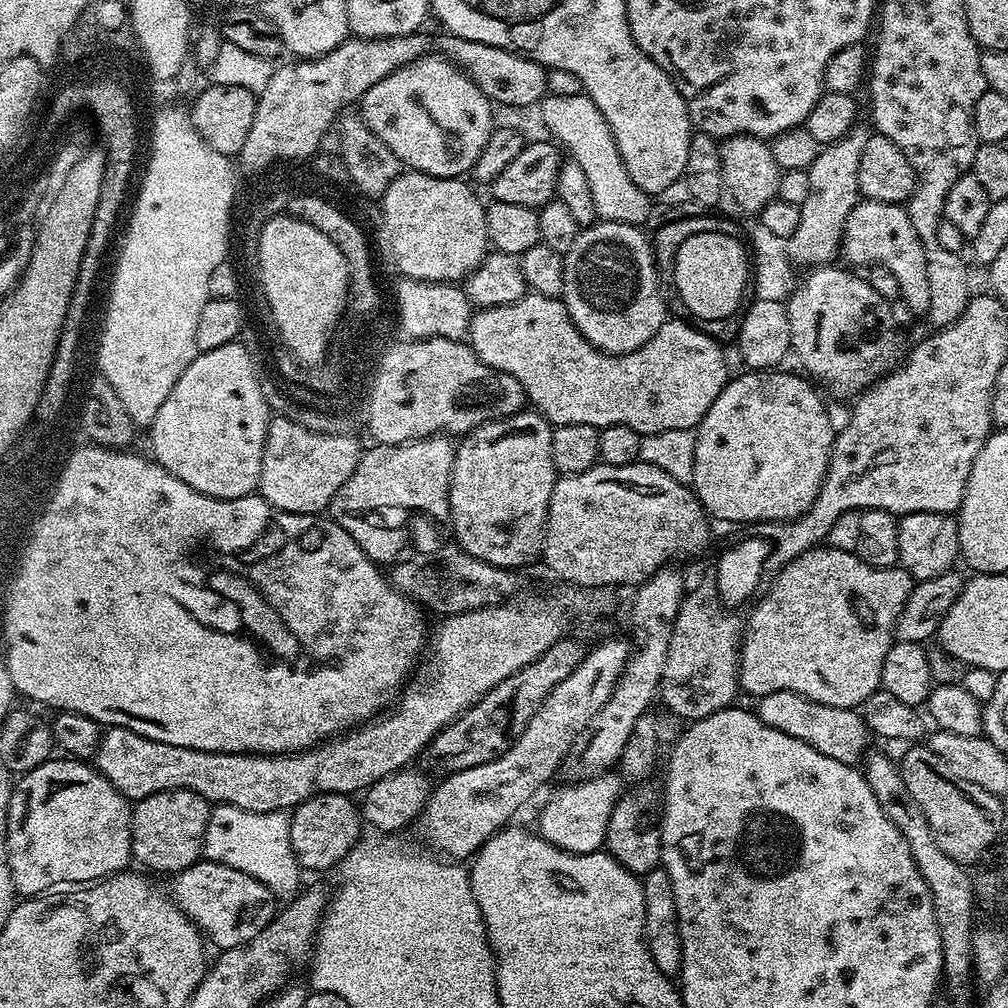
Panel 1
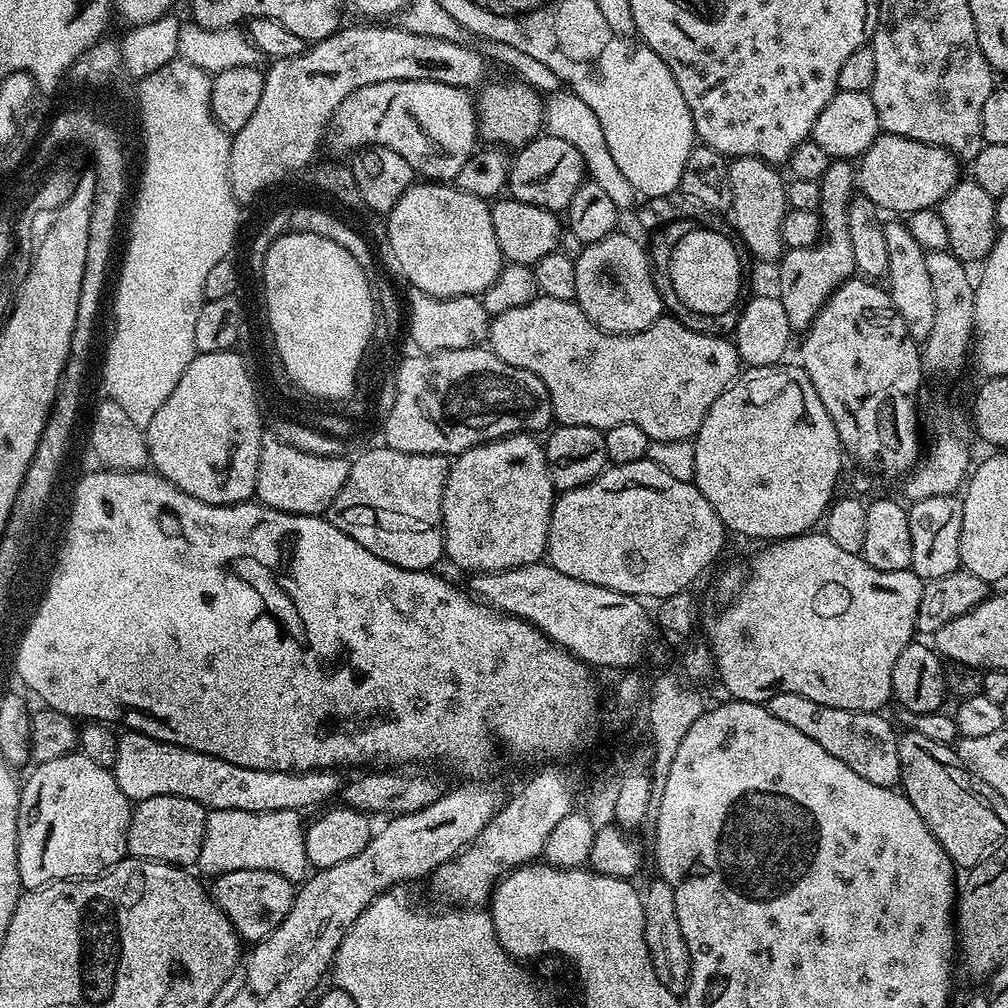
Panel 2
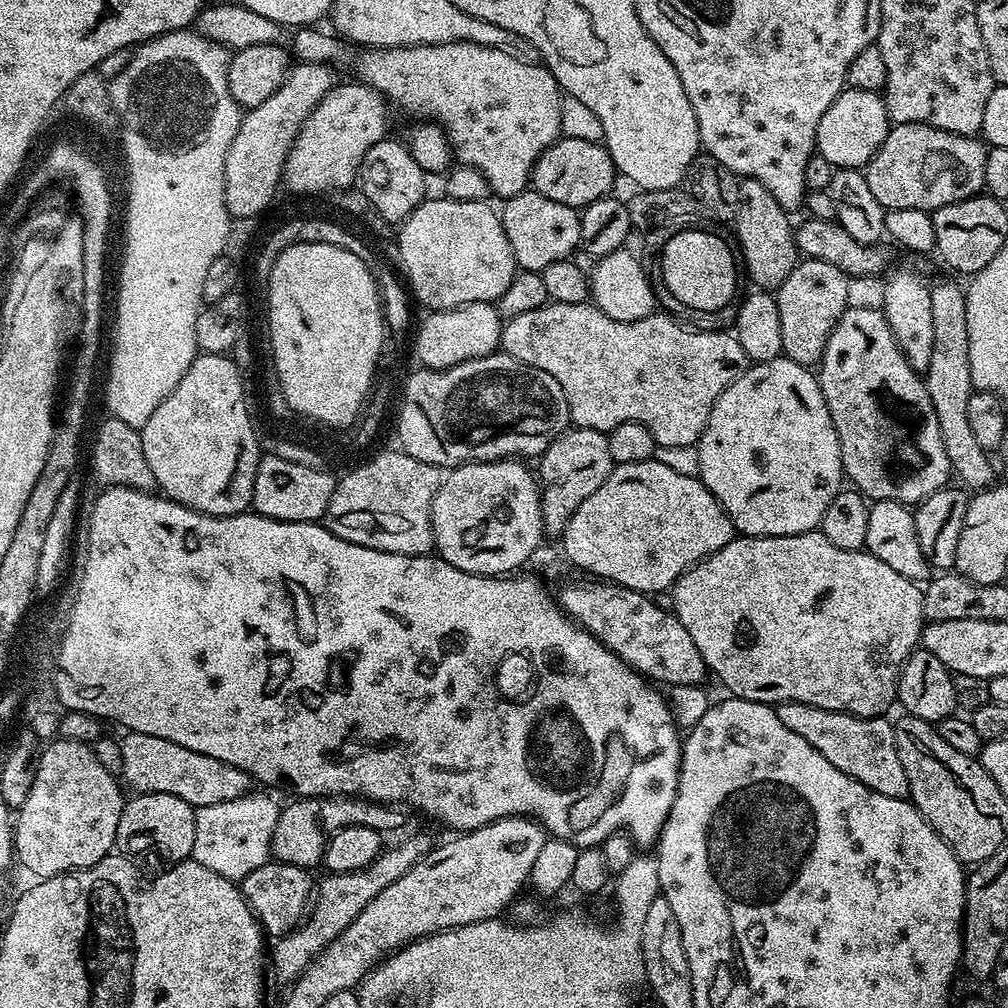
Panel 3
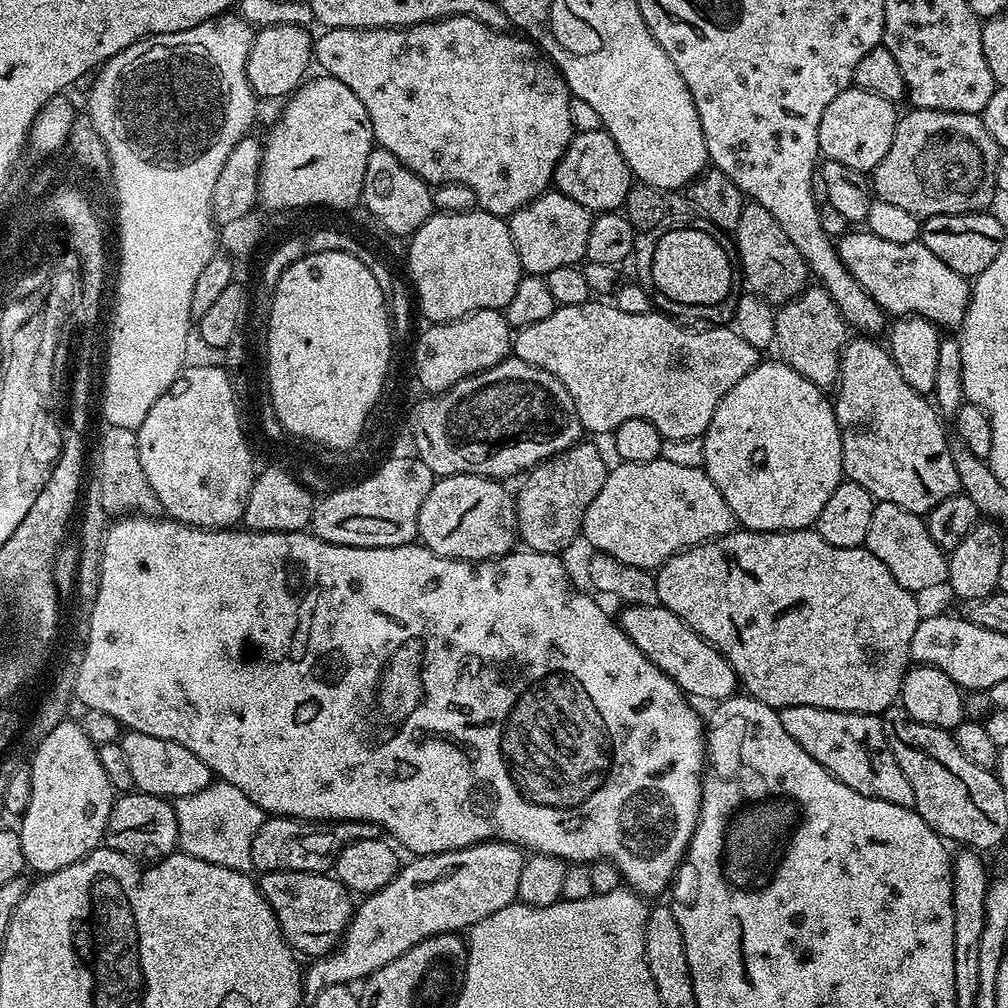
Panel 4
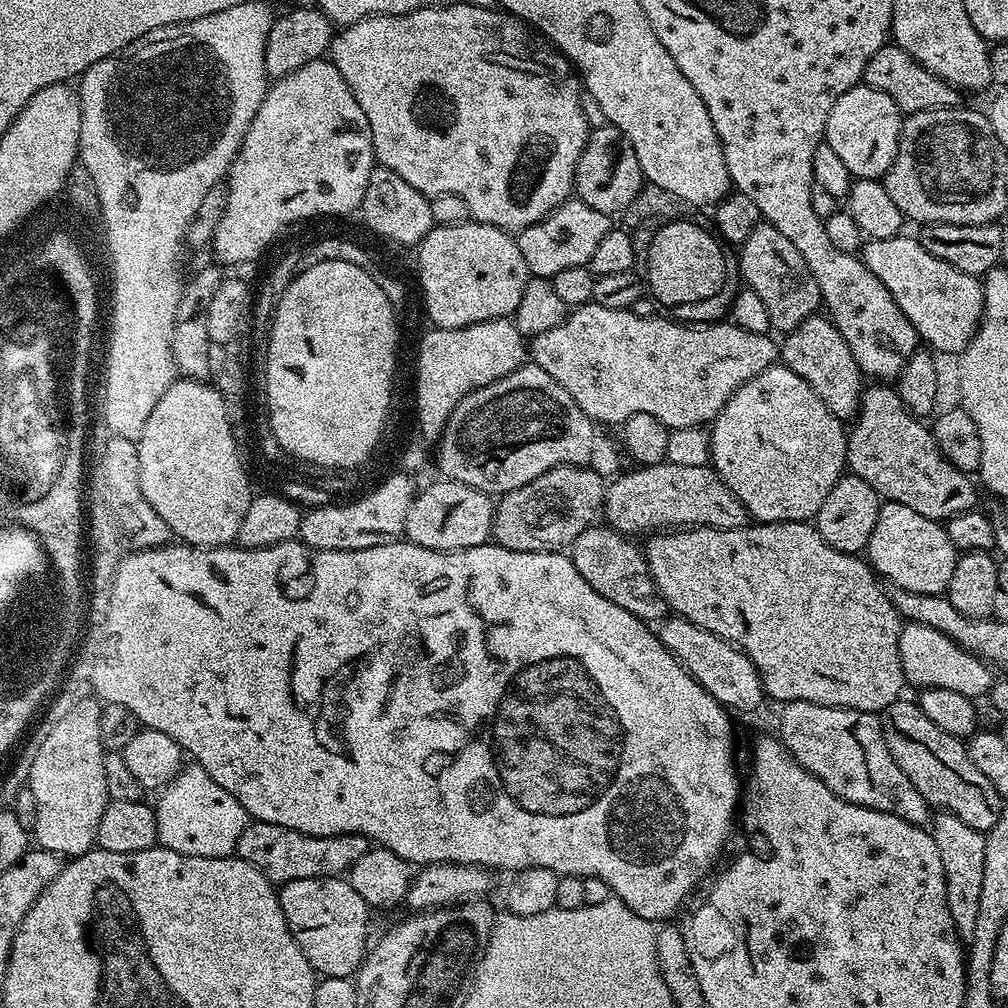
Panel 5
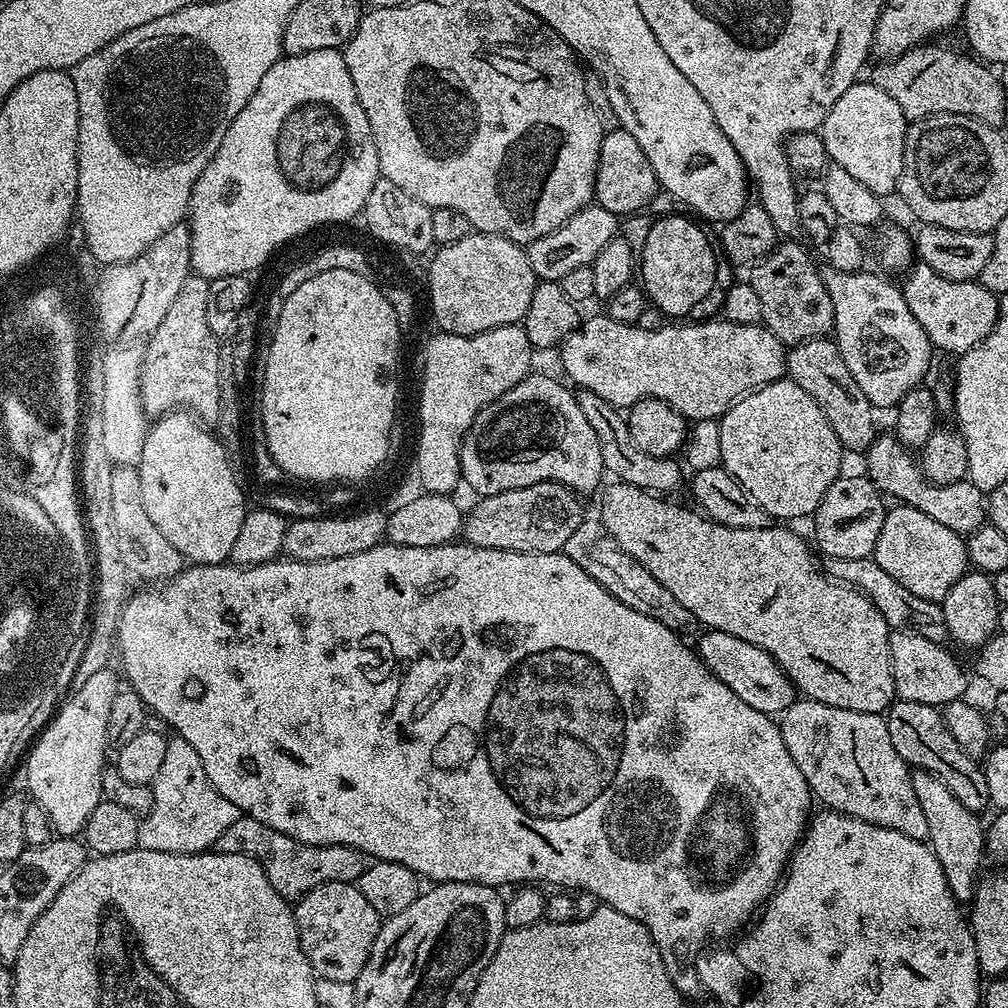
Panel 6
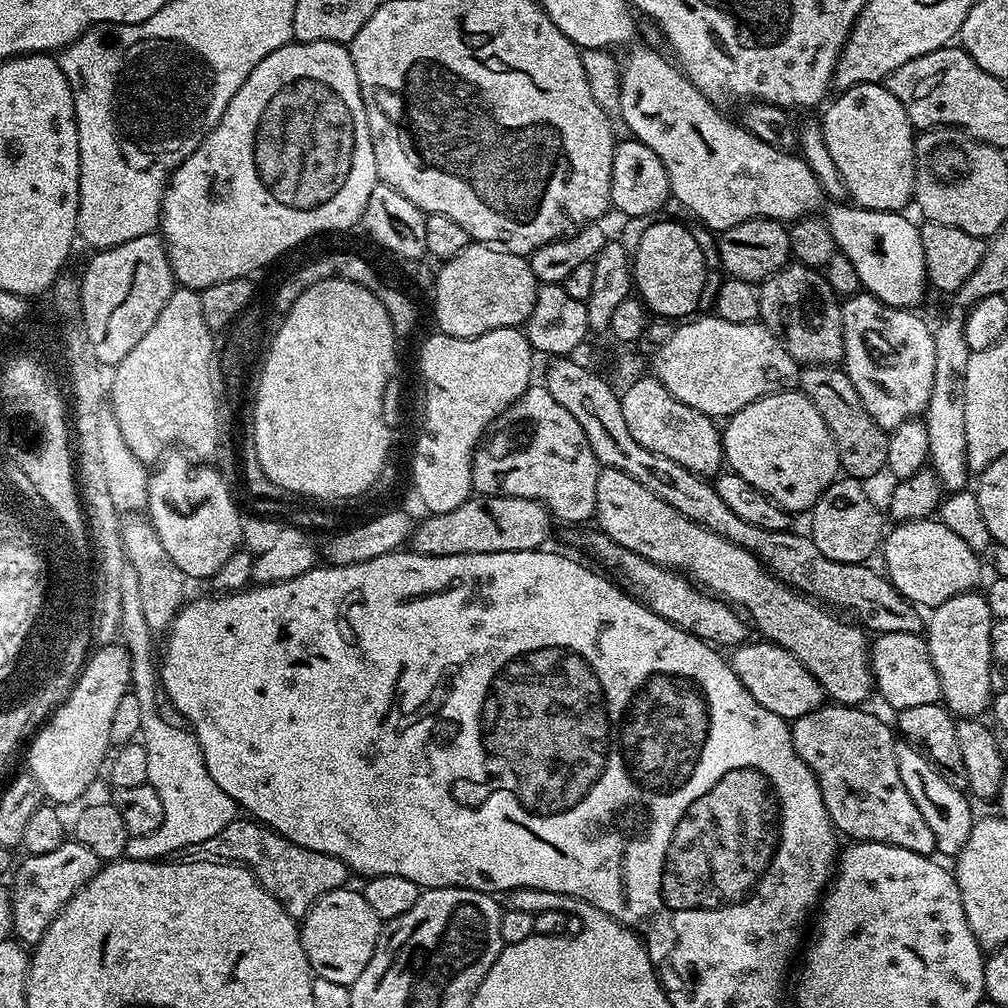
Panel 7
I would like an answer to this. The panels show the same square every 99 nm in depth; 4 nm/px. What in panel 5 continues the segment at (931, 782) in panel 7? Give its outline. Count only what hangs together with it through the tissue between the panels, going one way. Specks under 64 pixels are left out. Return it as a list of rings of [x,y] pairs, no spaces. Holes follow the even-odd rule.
[[[943,810],[930,820],[930,831],[938,854],[942,854],[942,870],[946,878],[946,906],[950,906],[950,918],[954,918],[956,933],[961,941],[971,941],[978,922],[978,901],[982,899],[982,870],[986,870],[985,833],[966,826],[962,818]]]

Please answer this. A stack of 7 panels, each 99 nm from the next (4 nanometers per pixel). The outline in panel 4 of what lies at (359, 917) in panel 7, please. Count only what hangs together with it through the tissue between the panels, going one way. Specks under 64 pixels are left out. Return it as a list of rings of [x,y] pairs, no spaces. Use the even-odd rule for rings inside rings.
[[[266,872],[259,877],[258,883],[260,893],[276,912],[282,934],[301,957],[325,956],[340,943],[352,920],[354,896],[335,875],[323,872]]]

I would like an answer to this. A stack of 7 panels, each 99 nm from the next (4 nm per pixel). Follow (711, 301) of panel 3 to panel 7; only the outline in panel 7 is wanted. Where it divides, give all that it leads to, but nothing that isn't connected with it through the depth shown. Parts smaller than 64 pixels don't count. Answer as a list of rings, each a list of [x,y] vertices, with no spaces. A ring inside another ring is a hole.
[[[659,220],[649,223],[640,236],[638,250],[632,256],[634,288],[649,313],[657,317],[688,318],[697,311],[695,308],[704,296],[708,260],[704,257],[703,246],[686,225],[675,224],[672,220]]]

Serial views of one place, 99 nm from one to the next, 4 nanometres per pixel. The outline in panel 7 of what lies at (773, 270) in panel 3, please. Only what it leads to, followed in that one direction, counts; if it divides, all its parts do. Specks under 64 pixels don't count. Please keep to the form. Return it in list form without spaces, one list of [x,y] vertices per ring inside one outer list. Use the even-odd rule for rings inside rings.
[[[789,262],[784,265],[782,270],[778,270],[770,277],[770,279],[763,281],[759,285],[758,291],[760,293],[760,319],[759,323],[764,324],[770,330],[770,334],[774,334],[774,338],[778,338],[778,342],[782,342],[782,346],[790,355],[792,355],[796,363],[801,366],[810,364],[831,364],[833,366],[839,365],[844,359],[844,327],[842,326],[842,300],[836,295],[836,291],[830,286],[830,282],[826,282],[823,271],[808,268],[804,264]]]

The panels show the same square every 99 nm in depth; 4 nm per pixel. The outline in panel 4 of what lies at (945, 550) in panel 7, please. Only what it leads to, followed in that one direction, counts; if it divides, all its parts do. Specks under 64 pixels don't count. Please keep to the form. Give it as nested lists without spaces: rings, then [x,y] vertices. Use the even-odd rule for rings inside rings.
[[[881,500],[876,503],[874,514],[870,514],[870,530],[866,530],[863,547],[868,548],[870,554],[874,554],[874,558],[878,558],[878,562],[882,562],[890,574],[894,574],[894,578],[898,578],[898,586],[911,592],[923,594],[927,588],[936,588],[948,579],[948,556],[945,549],[938,547],[934,538],[930,538],[927,523],[917,513],[902,510],[902,506],[894,506],[894,502]]]

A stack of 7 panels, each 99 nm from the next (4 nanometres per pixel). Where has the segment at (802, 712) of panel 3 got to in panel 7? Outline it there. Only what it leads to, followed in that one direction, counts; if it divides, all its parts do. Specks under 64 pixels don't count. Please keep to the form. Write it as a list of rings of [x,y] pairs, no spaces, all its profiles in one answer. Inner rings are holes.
[[[835,702],[802,718],[791,721],[794,750],[810,766],[822,790],[828,816],[837,833],[844,832],[853,841],[886,842],[914,850],[914,854],[932,856],[936,852],[934,834],[922,818],[914,798],[906,794],[898,775],[897,737],[872,712],[860,706]]]

